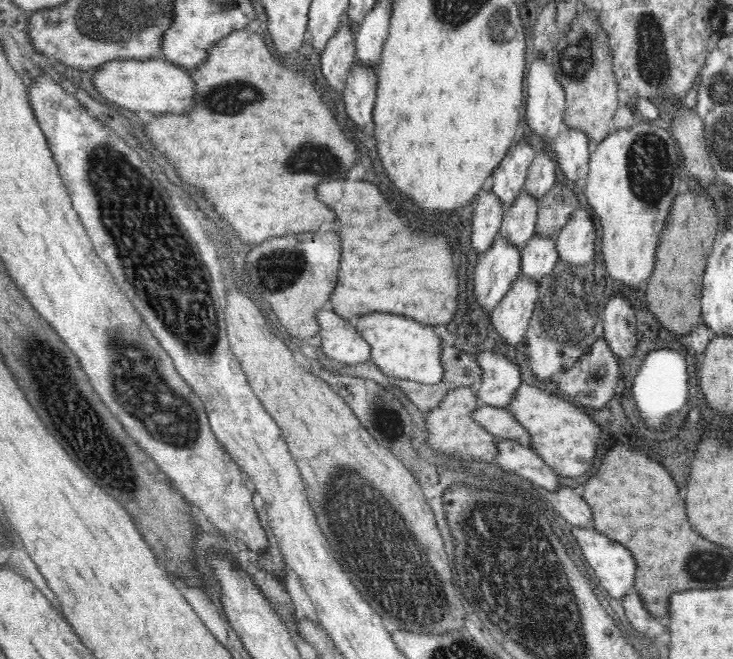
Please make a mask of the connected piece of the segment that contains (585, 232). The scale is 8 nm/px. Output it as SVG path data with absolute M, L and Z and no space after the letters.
M576 209L555 238L558 260L570 267L591 266L596 231L591 214L584 209Z

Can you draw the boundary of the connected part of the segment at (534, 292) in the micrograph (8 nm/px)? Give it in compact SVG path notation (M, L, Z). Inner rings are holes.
M518 275L504 299L490 313L492 328L502 336L508 346L516 346L525 340L530 316L539 298L540 286Z

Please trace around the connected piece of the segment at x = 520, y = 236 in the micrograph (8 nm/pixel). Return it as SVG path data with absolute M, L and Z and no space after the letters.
M521 195L505 209L498 236L506 239L512 247L521 250L534 236L539 203L530 195Z

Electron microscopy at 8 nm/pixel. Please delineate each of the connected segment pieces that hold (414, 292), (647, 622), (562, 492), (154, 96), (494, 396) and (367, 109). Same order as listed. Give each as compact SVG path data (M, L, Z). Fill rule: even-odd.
M330 180L330 182L322 182L322 184L318 184L318 188L316 188L316 196L318 196L320 202L324 202L326 206L334 211L335 220L340 222L340 230L338 230L337 234L338 239L342 242L342 246L340 246L340 252L342 252L342 254L340 254L340 260L338 260L336 284L334 284L334 288L332 288L332 292L330 292L331 296L327 305L327 307L332 310L332 313L336 313L341 319L353 321L358 316L368 314L368 312L383 312L404 316L423 325L430 325L431 327L441 324L447 325L453 320L459 302L459 300L456 300L459 296L459 283L456 272L459 272L459 268L454 265L454 258L452 258L453 243L448 240L448 234L438 232L438 234L442 234L442 236L436 236L436 232L428 232L428 229L424 229L424 232L422 232L422 230L416 230L414 220L400 216L399 211L396 210L392 204L388 204L386 196L384 196L374 184L370 184L370 182L354 182L354 180Z
M635 592L622 596L622 608L626 612L626 620L630 622L632 630L638 634L644 634L652 639L662 635L666 626L660 624L660 620L656 620L654 616L650 615L644 605L640 603L640 597Z
M560 486L554 492L544 490L544 496L552 504L552 508L558 512L558 516L564 518L568 524L582 526L582 528L592 526L592 512L588 504L571 487Z
M162 58L108 60L94 70L96 72L92 74L92 84L96 92L110 105L116 104L132 112L172 112L174 114L186 113L188 108L192 108L195 85L188 70L176 67Z
M482 350L474 361L480 367L480 382L472 386L476 399L480 404L504 409L514 390L524 382L520 368L506 355L492 350Z
M354 65L349 72L342 92L346 114L354 126L366 126L372 122L372 110L377 91L376 66Z

